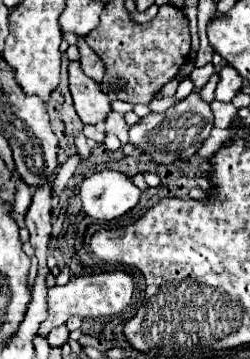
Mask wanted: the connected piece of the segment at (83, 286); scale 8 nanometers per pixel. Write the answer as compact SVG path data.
M104 272L96 276L80 276L72 278L66 286L54 286L48 288L48 320L40 324L38 334L48 336L48 332L56 326L66 324L70 316L82 316L82 318L102 318L102 316L116 316L120 314L132 298L132 278L126 272Z

